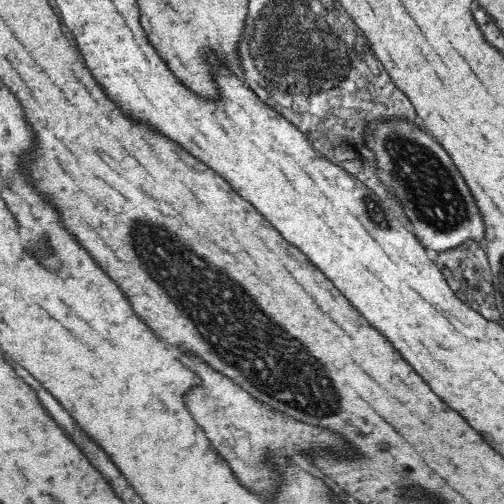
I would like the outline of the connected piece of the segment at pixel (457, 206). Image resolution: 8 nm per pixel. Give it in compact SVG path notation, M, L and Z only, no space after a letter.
M402 119L397 121L386 121L385 123L376 123L373 126L373 133L368 135L368 147L374 153L375 164L380 170L380 178L392 188L392 194L396 194L396 198L400 200L410 224L420 243L430 251L431 255L448 248L456 248L458 244L462 244L468 238L474 238L476 242L484 245L484 220L478 212L478 206L466 186L466 182L462 180L460 172L456 170L456 166L452 164L452 160L448 158L444 147L434 142L424 130L416 125L406 123Z

